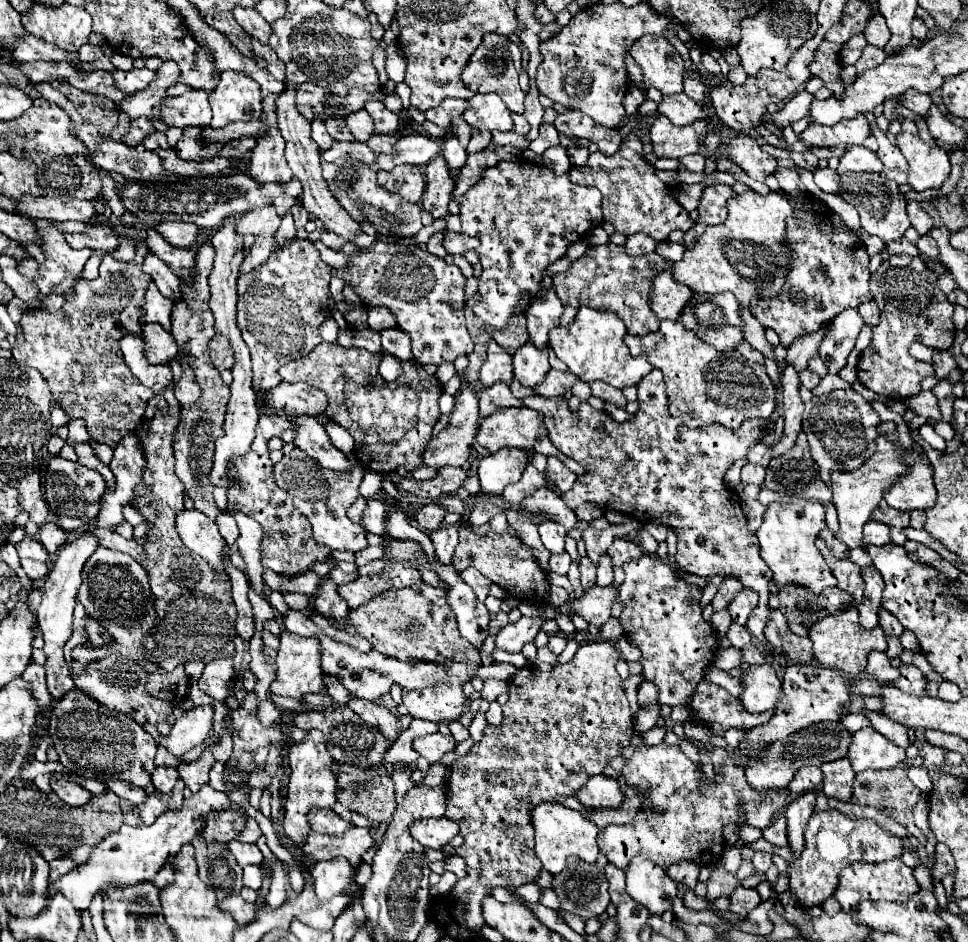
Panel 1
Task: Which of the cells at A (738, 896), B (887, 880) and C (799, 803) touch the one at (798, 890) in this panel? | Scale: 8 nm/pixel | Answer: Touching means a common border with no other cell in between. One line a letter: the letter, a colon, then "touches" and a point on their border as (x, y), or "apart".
A: apart
B: touches (858, 862)
C: touches (804, 836)

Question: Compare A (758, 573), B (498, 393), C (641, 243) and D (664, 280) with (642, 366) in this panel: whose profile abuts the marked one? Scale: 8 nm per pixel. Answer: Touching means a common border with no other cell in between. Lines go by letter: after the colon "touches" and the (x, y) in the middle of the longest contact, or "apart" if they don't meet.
A: touches (643, 377)
B: apart
C: apart
D: apart

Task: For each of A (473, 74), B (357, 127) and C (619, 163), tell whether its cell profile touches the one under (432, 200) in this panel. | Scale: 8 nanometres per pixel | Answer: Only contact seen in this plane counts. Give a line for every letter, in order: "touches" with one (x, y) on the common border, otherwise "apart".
A: apart
B: apart
C: apart

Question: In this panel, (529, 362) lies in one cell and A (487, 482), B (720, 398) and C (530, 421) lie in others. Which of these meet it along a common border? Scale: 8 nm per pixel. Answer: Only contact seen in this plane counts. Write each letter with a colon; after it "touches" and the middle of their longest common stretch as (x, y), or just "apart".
A: apart
B: apart
C: apart

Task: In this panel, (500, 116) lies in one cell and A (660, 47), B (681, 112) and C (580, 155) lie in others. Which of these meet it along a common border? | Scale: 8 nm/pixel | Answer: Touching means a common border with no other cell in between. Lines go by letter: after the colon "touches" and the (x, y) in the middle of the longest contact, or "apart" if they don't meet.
A: apart
B: apart
C: apart

